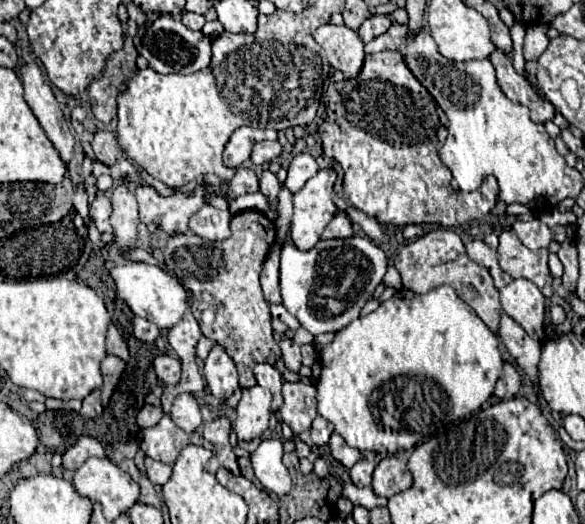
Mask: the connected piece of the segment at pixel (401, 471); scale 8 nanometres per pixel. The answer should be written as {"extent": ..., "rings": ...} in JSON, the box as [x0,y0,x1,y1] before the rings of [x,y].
{"extent":[373,457,413,497],"rings":[[[385,457],[373,471],[373,493],[379,497],[393,497],[413,483],[411,473],[407,471],[407,463],[401,457]]]}

